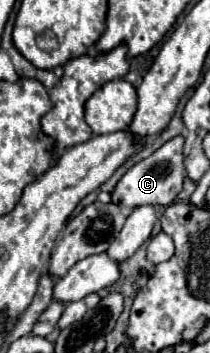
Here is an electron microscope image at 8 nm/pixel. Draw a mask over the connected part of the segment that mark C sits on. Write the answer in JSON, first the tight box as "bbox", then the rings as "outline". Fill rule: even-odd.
{"bbox":[112,135,186,209],"outline":[[[178,135],[178,137],[170,139],[168,143],[164,143],[150,157],[138,161],[132,169],[128,169],[112,191],[112,203],[120,205],[120,207],[130,207],[130,209],[140,207],[140,205],[168,207],[176,199],[176,195],[182,191],[182,183],[186,177],[182,145],[184,145],[184,137]]]}

